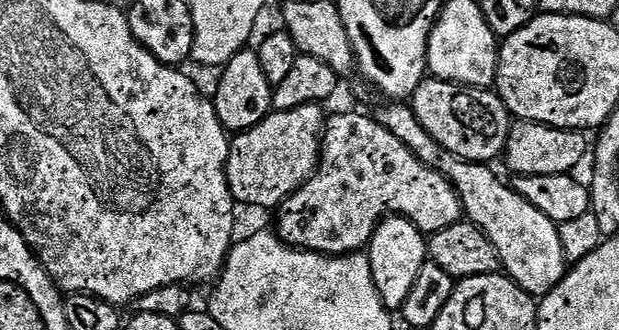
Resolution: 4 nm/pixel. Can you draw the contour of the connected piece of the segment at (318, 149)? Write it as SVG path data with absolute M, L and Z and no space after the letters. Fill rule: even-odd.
M317 103L312 105L304 105L300 109L288 109L287 111L271 111L268 117L264 117L264 121L260 121L260 125L256 125L247 131L237 132L230 139L230 152L228 153L228 161L226 162L226 176L230 185L230 192L234 195L235 204L242 205L247 203L250 207L271 207L277 209L282 206L282 203L292 193L296 193L296 189L300 189L308 182L310 176L314 174L314 170L318 168L318 160L322 157L322 137L326 130L327 112L322 112L323 108Z

